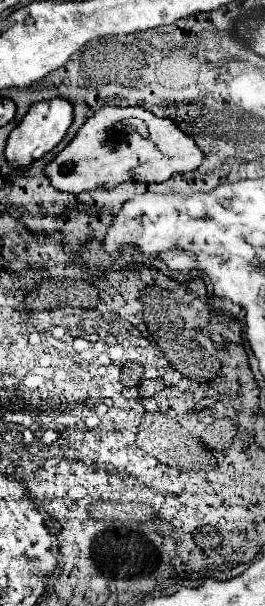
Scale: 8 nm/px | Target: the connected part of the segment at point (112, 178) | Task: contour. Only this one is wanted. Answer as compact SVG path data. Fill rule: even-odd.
M105 106L101 110L97 110L83 126L81 130L77 132L77 136L69 142L69 146L65 150L61 150L47 166L45 166L45 176L49 178L51 186L55 190L61 190L61 192L69 192L69 194L79 194L79 192L89 192L89 190L95 190L95 188L103 188L103 190L111 190L123 182L143 182L143 184L151 184L151 182L163 182L163 180L169 180L173 174L177 172L189 172L189 170L195 170L203 160L203 152L197 148L197 144L193 142L191 136L183 134L177 124L173 124L169 118L157 118L155 114L135 106L135 108L113 108L113 106ZM101 118L109 118L109 120L117 120L117 118L141 118L147 122L149 126L149 138L143 140L139 138L137 134L127 134L127 136L113 136L109 132L105 132L103 128L107 126L101 126Z

